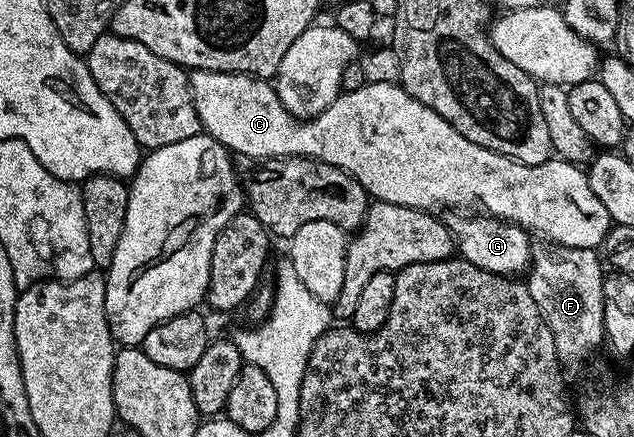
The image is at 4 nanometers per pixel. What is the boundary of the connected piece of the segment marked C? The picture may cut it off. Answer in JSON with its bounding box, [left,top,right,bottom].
[189,69,611,250]

